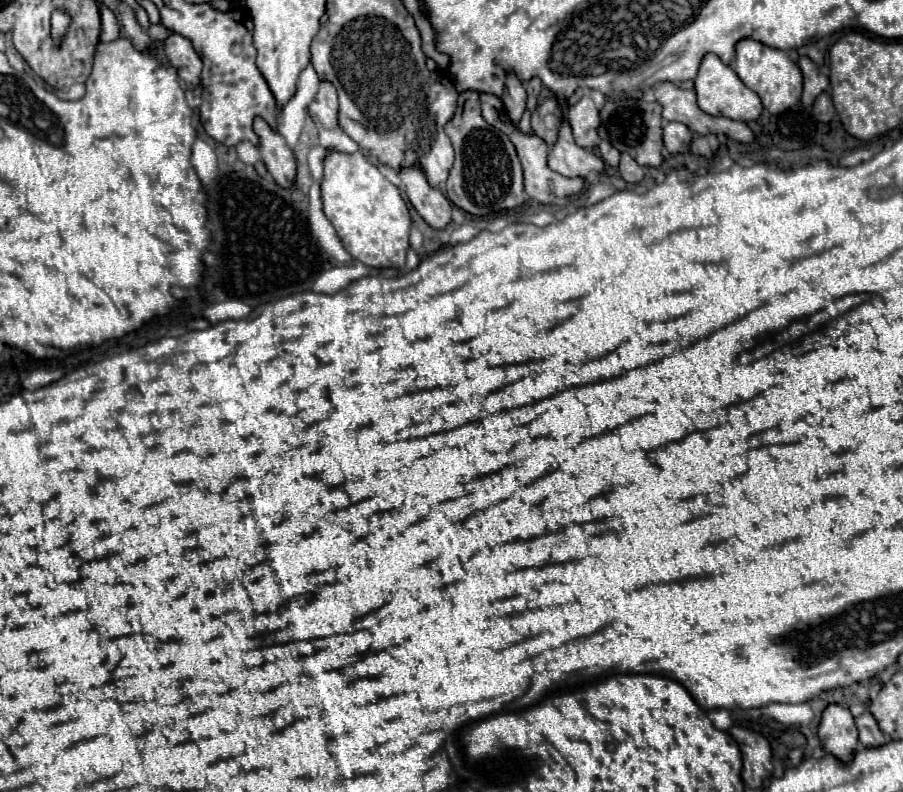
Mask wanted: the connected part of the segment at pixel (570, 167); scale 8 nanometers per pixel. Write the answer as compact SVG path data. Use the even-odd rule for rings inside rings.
M562 123L560 127L558 141L548 157L548 165L552 171L564 177L586 177L590 171L604 171L604 161L598 155L576 145L568 123Z

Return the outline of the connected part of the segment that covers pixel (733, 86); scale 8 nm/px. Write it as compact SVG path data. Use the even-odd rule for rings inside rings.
M708 53L704 57L694 83L696 83L694 89L696 89L696 95L698 95L698 105L708 115L728 117L728 119L734 119L734 121L754 121L762 113L760 97L740 81L740 77L734 73L734 69L730 65L724 65L712 53Z

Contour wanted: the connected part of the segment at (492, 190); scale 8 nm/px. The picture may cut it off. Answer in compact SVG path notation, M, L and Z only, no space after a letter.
M464 91L458 97L458 109L446 123L446 135L452 139L456 161L446 181L446 197L460 209L476 217L492 217L504 209L524 203L522 165L512 141L488 125L480 113L480 95Z

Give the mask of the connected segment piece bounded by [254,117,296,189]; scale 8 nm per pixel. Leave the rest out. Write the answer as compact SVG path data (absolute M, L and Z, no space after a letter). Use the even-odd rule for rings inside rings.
M264 119L254 121L254 131L260 137L260 157L266 163L272 179L288 189L296 181L296 159L280 133L272 131Z

